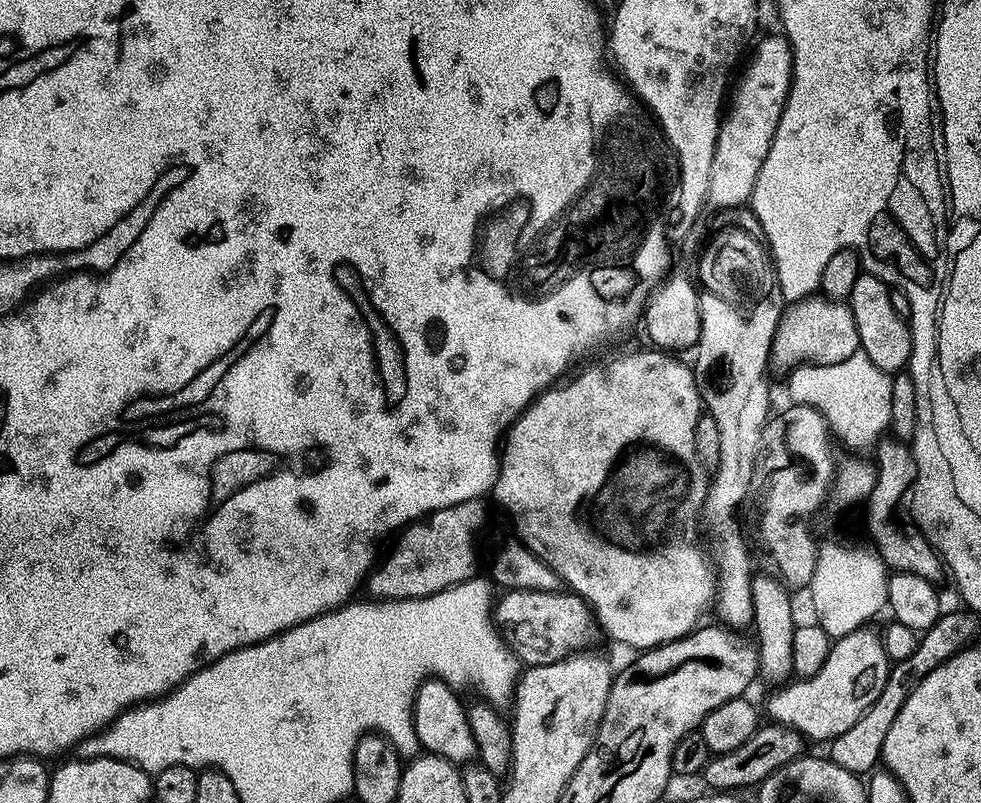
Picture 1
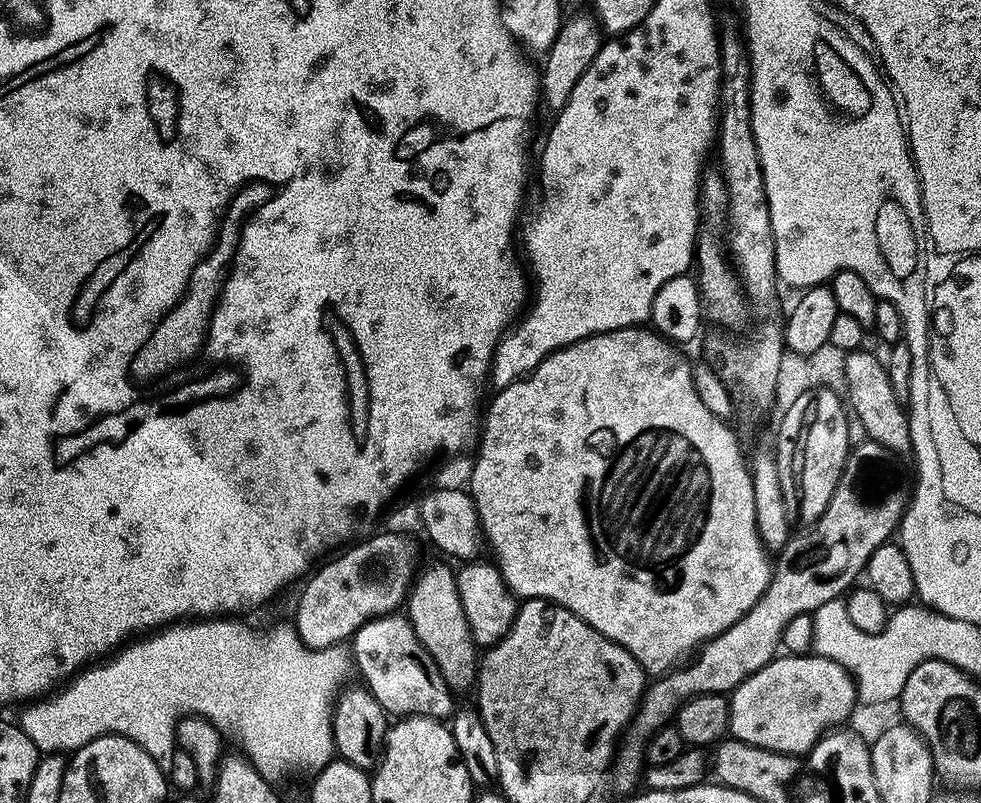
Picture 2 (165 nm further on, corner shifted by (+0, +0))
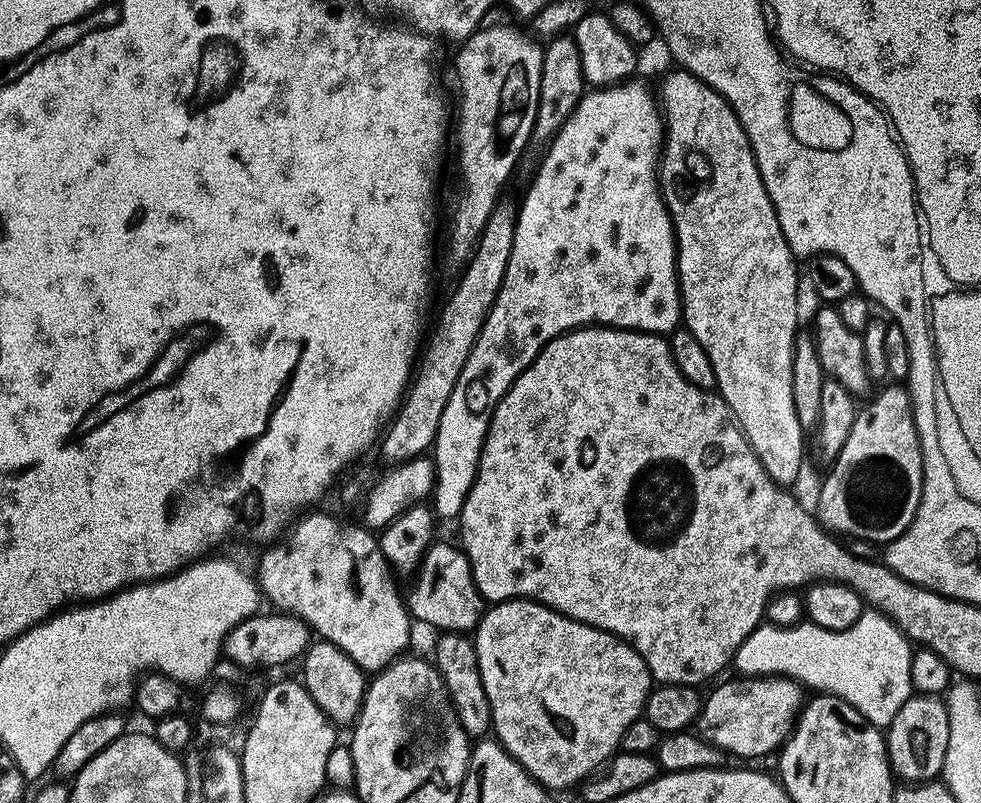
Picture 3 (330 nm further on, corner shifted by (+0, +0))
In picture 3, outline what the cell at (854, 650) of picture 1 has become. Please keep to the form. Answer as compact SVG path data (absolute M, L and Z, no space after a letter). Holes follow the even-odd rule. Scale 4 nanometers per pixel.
M743 677L737 679L722 683L713 690L709 697L705 697L696 723L697 735L730 756L734 754L742 758L758 758L772 751L775 753L792 732L796 717L803 707L804 697L802 698L801 685L787 677Z

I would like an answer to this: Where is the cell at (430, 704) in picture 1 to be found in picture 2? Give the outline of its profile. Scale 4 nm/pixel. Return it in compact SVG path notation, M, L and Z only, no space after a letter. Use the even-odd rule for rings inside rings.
M389 614L379 616L376 620L367 620L350 641L350 651L354 657L354 668L366 685L369 692L378 698L384 711L392 718L405 716L429 716L435 720L447 721L454 711L454 693L448 687L446 678L442 678L442 670L438 670L438 662L430 658L426 646L418 642L412 629L412 623L404 614Z

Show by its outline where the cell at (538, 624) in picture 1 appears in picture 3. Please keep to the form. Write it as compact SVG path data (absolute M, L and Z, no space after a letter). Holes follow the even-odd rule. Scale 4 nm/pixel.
M434 542L424 553L414 579L412 589L406 592L406 607L413 621L421 620L432 628L440 628L436 630L441 633L468 634L479 624L486 611L486 601L474 582L472 567L463 547Z

